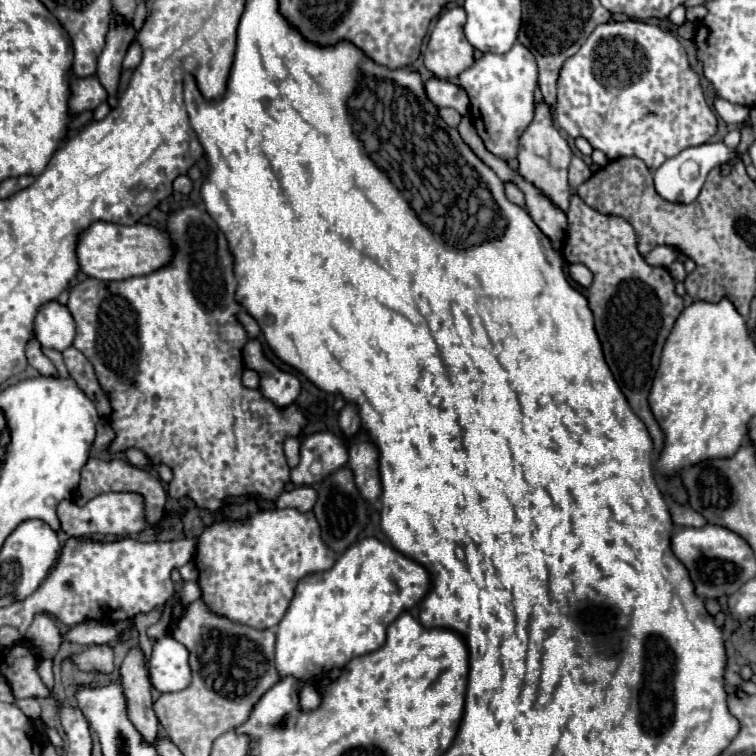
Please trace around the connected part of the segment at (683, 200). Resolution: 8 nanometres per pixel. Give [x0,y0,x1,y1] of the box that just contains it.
[654,142,734,204]

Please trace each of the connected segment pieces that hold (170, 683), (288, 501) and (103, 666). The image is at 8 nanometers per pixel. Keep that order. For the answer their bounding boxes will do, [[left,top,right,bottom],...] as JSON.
[[150,636,190,692],[276,486,316,512],[72,646,112,672]]

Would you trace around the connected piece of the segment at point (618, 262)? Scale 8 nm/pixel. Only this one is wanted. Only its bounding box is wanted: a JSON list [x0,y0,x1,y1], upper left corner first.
[560,194,684,456]

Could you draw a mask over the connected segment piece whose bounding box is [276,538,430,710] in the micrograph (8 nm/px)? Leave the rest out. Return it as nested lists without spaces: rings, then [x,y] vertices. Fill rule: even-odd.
[[[364,538],[352,544],[330,572],[304,576],[296,586],[286,616],[278,624],[276,636],[276,668],[280,676],[292,674],[304,682],[300,706],[304,710],[318,708],[320,696],[314,680],[320,678],[320,668],[328,668],[330,676],[336,678],[350,658],[380,648],[386,640],[390,620],[414,608],[428,590],[428,570],[378,538]]]

